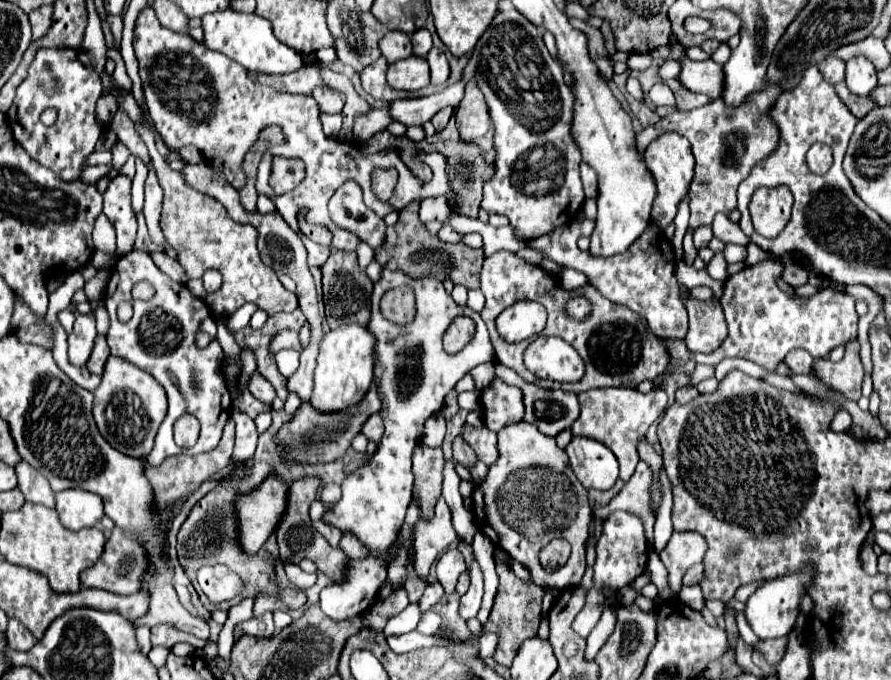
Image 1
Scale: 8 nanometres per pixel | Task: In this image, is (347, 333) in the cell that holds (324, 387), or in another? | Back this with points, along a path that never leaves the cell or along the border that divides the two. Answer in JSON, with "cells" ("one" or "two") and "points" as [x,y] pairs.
{"cells":"one","points":[[331,360]]}

